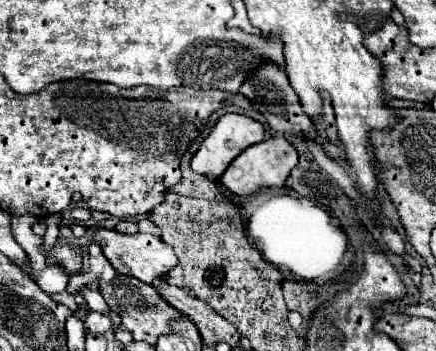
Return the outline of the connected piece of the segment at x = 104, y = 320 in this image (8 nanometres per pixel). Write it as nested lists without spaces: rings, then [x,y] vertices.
[[[90,312],[84,320],[84,326],[90,334],[102,334],[102,332],[108,331],[111,329],[113,324],[109,316],[105,314],[100,314],[100,312]]]

